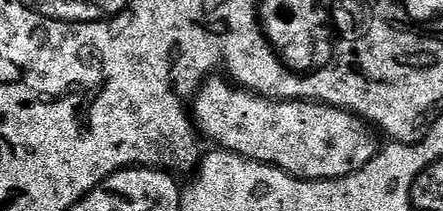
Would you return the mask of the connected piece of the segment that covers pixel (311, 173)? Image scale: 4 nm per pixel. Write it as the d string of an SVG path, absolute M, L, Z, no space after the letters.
M210 77L210 80L199 89L198 96L194 99L192 119L197 130L201 134L203 131L214 142L215 148L231 151L234 155L243 155L245 159L254 159L258 163L267 163L269 167L278 167L297 179L311 181L347 179L349 175L355 175L357 171L364 169L364 165L372 162L380 150L379 136L372 130L371 124L340 111L337 107L323 105L318 101L273 103L270 100L273 98L263 97L250 89L241 91L240 88L225 83L230 82L225 78L214 78L218 77Z

